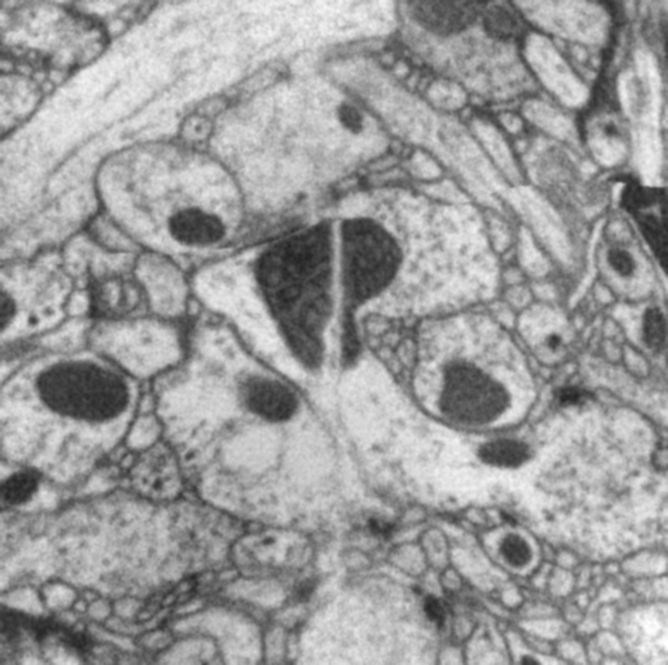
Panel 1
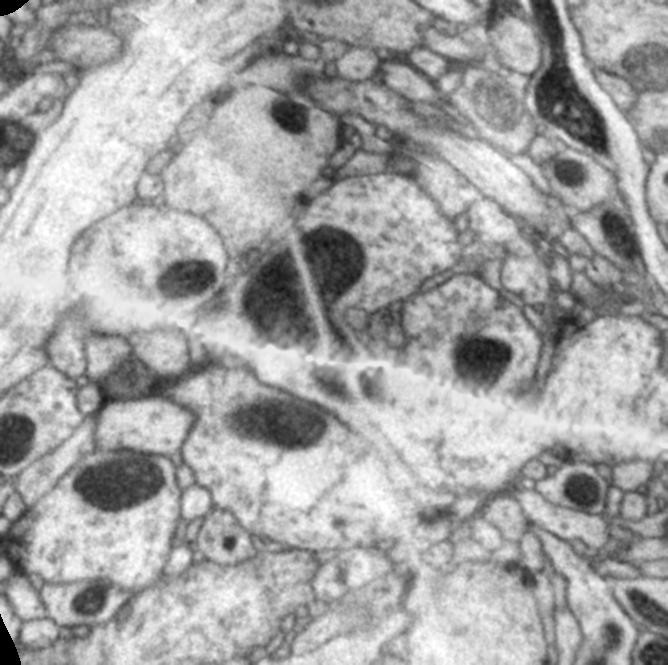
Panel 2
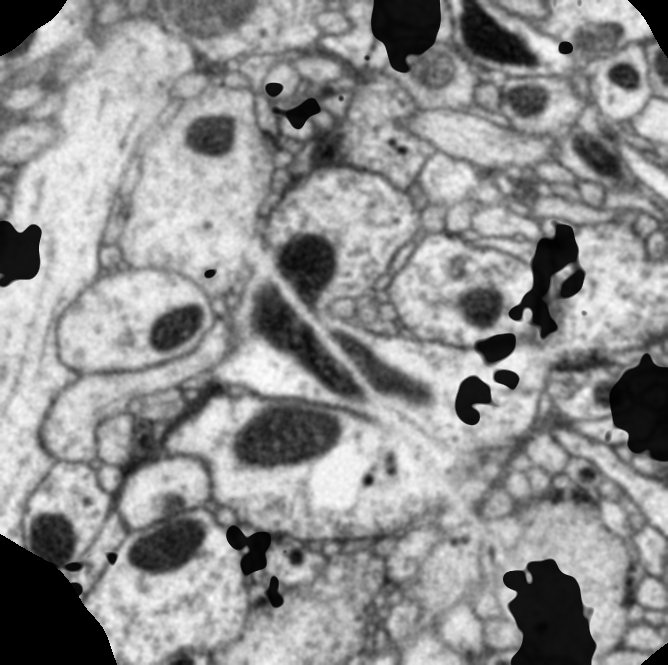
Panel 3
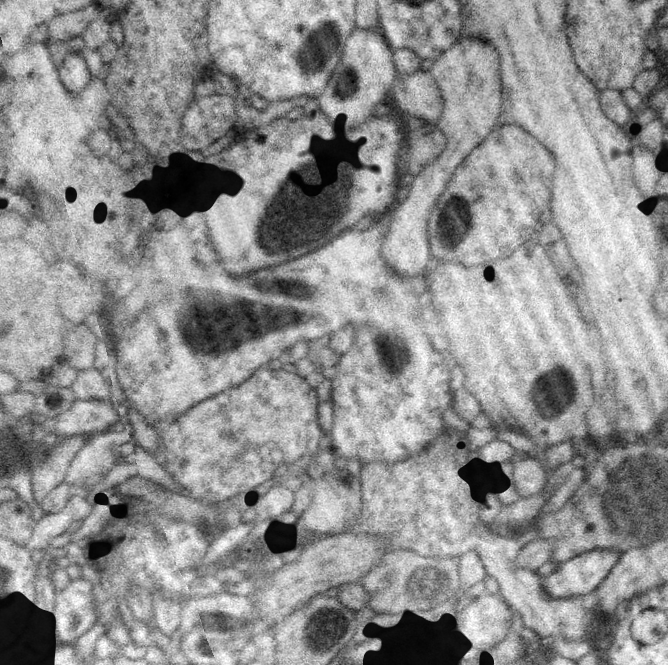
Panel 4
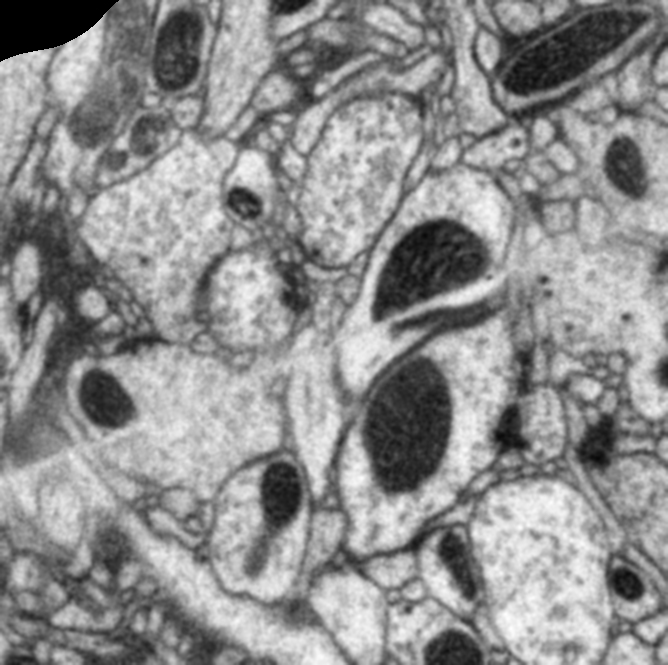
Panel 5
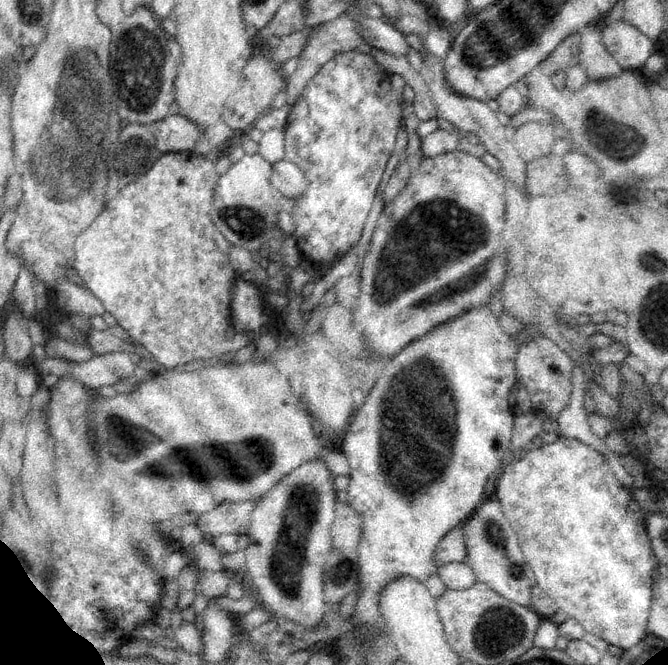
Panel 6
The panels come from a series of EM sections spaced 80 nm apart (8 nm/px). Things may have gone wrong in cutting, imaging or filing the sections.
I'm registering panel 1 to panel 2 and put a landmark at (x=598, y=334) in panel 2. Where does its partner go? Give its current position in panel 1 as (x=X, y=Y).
(x=594, y=417)

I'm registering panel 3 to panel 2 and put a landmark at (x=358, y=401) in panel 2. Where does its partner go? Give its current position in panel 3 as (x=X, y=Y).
(x=364, y=388)

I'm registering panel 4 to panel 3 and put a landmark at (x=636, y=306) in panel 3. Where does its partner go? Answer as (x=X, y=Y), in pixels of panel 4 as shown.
(x=125, y=560)

